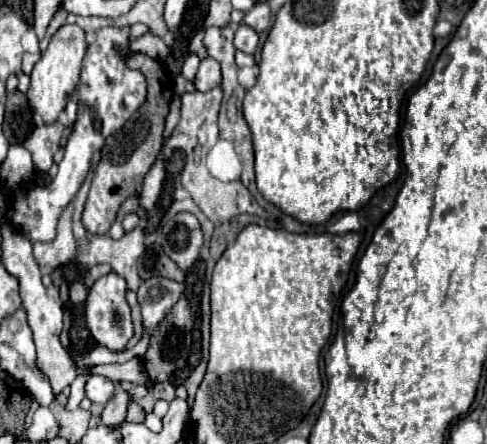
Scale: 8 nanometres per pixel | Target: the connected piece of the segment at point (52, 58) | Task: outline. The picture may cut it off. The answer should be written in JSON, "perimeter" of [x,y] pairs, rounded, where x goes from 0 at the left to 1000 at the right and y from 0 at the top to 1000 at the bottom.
{"perimeter":[[[129,56],[101,92],[101,106],[88,119],[88,128],[72,142],[55,223],[60,223],[60,236],[68,241],[68,250],[84,259],[92,282],[105,282],[117,273],[121,255],[133,245],[133,236],[142,227],[142,214],[154,205],[154,196],[162,187],[162,160],[166,160],[166,137],[170,137],[175,110],[179,110],[175,70],[162,56]]]}

